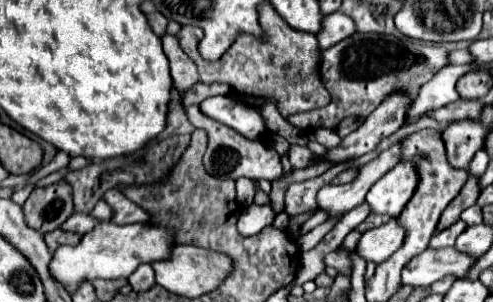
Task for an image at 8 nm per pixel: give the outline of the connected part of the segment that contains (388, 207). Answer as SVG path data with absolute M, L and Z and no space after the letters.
M399 162L393 170L381 176L365 196L371 212L387 214L391 218L399 216L405 202L411 198L417 186L417 170L409 162Z

